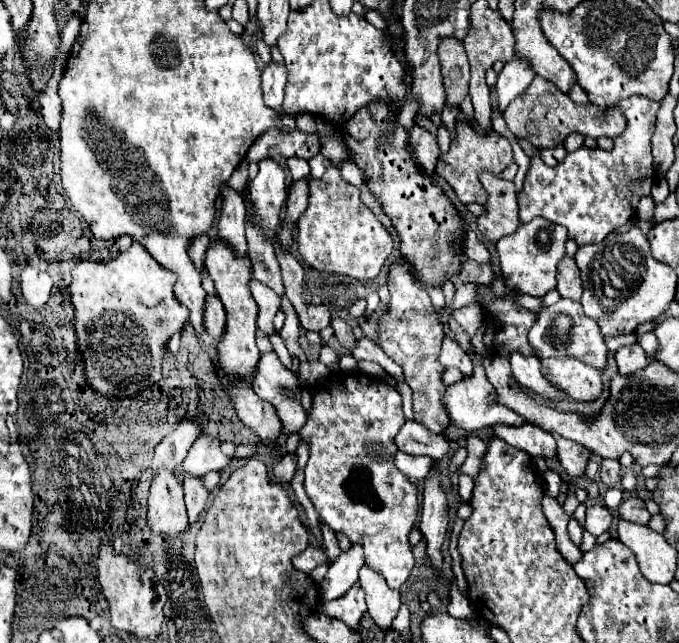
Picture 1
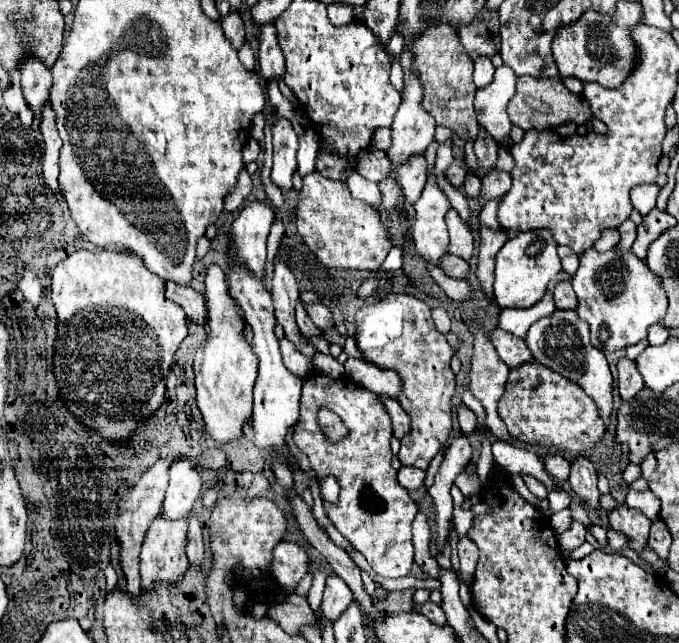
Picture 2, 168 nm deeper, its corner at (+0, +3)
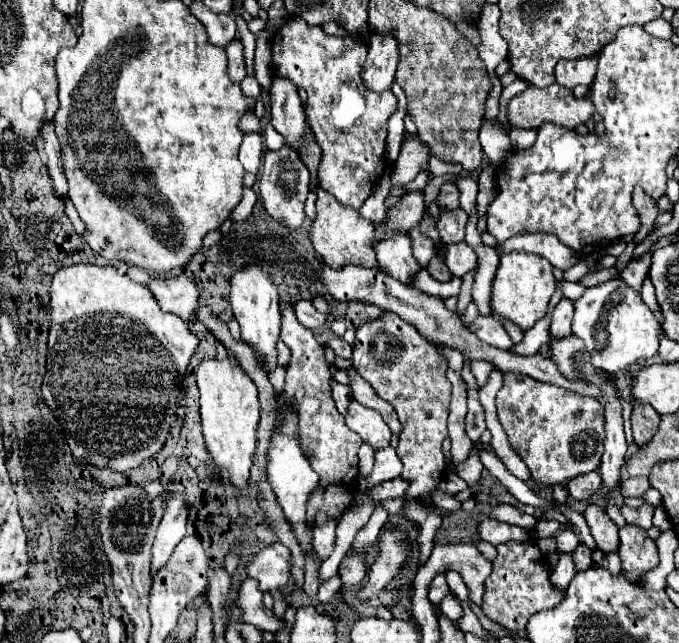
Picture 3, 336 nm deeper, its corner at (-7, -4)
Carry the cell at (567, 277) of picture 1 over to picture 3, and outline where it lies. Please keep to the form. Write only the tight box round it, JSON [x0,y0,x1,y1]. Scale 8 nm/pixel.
[550,298,574,338]

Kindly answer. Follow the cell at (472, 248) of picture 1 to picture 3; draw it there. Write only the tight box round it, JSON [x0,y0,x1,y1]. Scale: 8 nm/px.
[446,240,478,276]

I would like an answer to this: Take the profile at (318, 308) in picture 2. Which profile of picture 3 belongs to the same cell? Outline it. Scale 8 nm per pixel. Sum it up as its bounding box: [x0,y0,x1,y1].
[294,300,326,330]

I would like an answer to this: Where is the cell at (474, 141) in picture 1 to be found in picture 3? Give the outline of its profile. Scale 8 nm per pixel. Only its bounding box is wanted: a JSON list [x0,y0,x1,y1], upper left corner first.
[436,182,460,208]

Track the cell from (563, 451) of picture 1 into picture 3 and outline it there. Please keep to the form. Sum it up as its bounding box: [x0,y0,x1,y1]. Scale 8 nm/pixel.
[584,504,618,554]

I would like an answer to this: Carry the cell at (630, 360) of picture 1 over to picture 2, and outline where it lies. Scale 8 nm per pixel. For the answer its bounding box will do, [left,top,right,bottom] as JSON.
[617,357,643,401]

